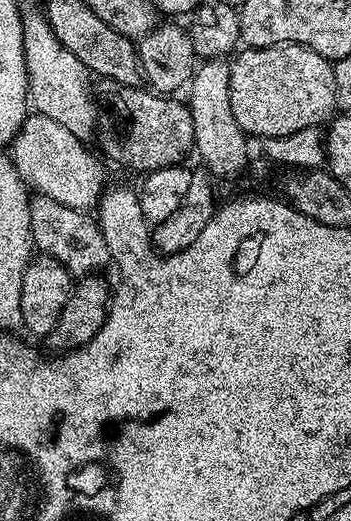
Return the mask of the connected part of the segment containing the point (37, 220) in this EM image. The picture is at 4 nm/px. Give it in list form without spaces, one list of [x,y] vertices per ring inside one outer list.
[[[39,194],[30,200],[30,233],[35,248],[53,255],[56,261],[69,269],[71,276],[86,277],[91,274],[94,263],[111,258],[110,248],[104,241],[102,230],[93,214],[77,207],[60,205],[60,201]]]

